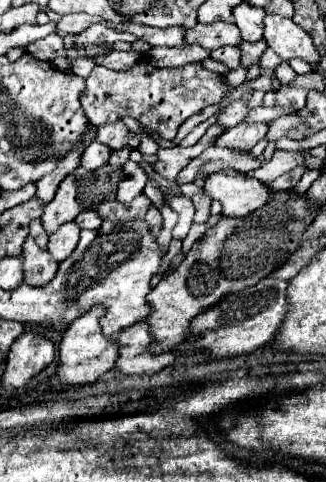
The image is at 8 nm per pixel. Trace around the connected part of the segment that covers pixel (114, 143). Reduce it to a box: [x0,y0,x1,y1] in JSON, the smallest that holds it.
[96,121,128,149]

